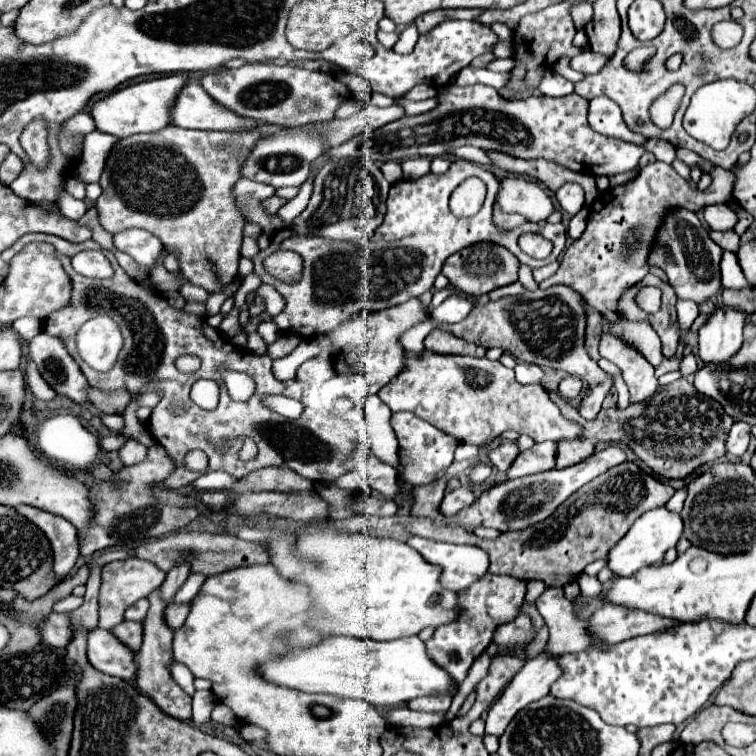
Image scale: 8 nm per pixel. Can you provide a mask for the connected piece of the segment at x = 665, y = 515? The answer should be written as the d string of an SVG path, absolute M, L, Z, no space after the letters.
M658 506L658 508L652 508L652 510L644 512L632 524L628 534L610 550L608 568L614 570L616 576L632 576L644 566L652 566L652 564L662 562L664 552L668 548L674 548L678 544L678 540L682 538L682 530L684 530L684 524L682 524L680 514L668 510L666 506Z

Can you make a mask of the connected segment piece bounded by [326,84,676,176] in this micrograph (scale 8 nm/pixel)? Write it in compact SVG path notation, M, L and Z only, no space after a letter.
M452 84L446 92L438 92L440 104L420 116L406 116L404 120L396 120L390 122L374 132L368 134L360 134L354 136L352 140L346 140L344 144L336 146L336 148L328 148L328 156L330 158L368 158L368 160L380 160L380 162L390 162L390 160L404 160L404 158L412 158L412 156L444 156L450 150L458 148L458 146L476 146L482 150L494 150L494 152L504 152L508 156L516 156L522 160L534 160L534 158L544 158L550 160L554 164L560 164L564 168L570 168L574 172L584 172L590 176L616 176L620 172L630 172L632 168L638 166L638 160L644 152L652 152L656 156L656 160L662 162L674 162L676 158L676 148L672 148L672 144L668 144L662 138L648 138L644 144L632 144L632 142L624 142L612 136L604 136L598 134L596 130L590 128L588 124L588 100L584 100L578 94L568 94L562 98L552 98L552 96L528 96L528 98L520 98L520 100L506 100L498 94L498 90L490 88L490 86L456 86Z

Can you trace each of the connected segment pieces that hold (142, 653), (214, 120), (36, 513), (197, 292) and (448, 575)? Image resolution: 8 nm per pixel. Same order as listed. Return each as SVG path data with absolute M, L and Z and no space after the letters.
M160 588L148 596L150 610L148 616L144 618L144 642L142 648L136 652L136 662L138 662L138 674L136 674L136 686L152 698L152 702L164 710L164 714L176 718L176 720L190 720L192 714L192 698L172 680L168 664L172 662L172 628L164 624L164 600L160 600Z
M190 80L178 94L176 104L172 106L172 124L180 128L220 132L246 132L266 126L266 122L236 116L236 112L216 104L196 80Z
M20 504L20 508L16 508L18 514L26 516L30 522L34 522L50 540L52 550L54 550L54 572L60 578L66 578L66 574L72 570L72 566L76 564L80 550L78 550L78 532L76 528L64 520L62 516L44 512L40 508L32 508L26 504Z
M182 278L182 286L184 286L184 288L180 288L180 294L184 296L186 302L202 302L202 304L206 304L208 292L206 292L204 288L198 288L198 286L190 284L190 282L184 280L184 278Z
M410 536L408 544L418 550L428 562L444 568L440 582L444 588L454 592L480 580L490 566L488 554L478 546L436 542L422 536Z

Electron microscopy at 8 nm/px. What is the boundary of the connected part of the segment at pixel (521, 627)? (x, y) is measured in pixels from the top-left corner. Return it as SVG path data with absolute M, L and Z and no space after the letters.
M522 612L516 620L498 628L494 642L498 644L498 656L514 656L526 662L526 648L536 636L530 614Z

